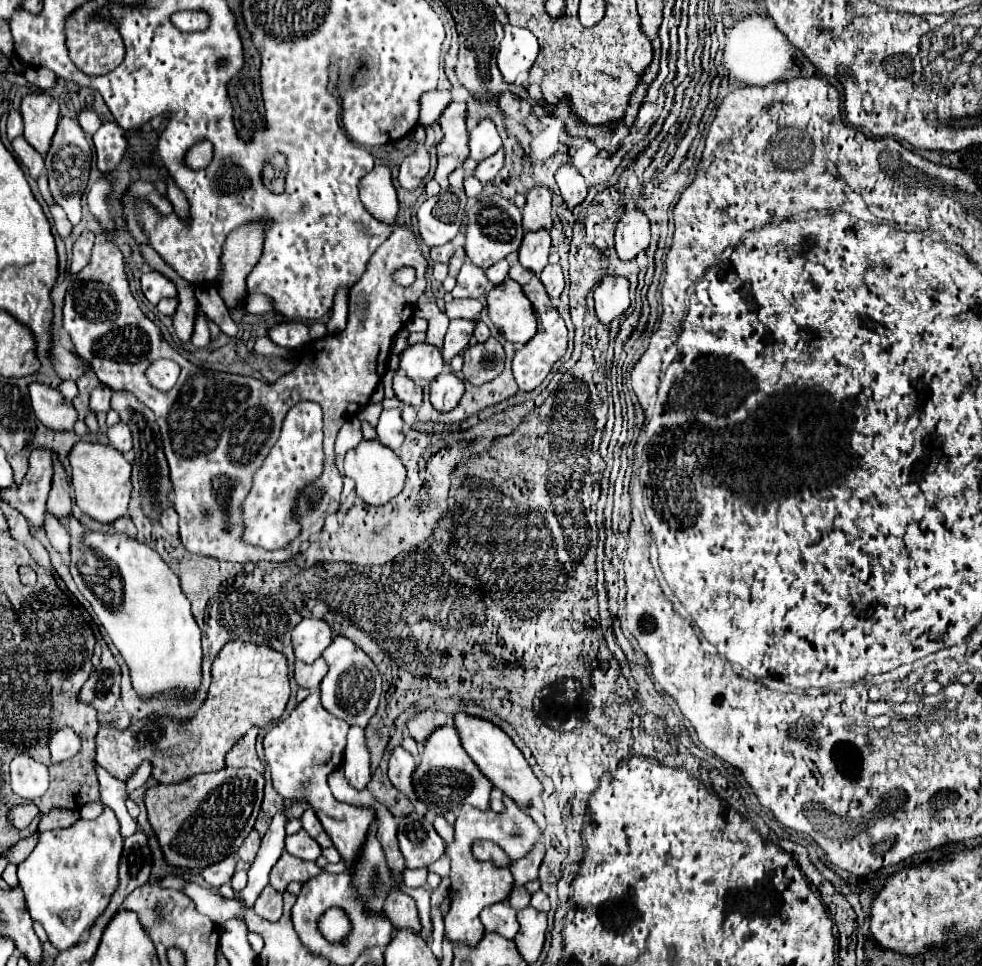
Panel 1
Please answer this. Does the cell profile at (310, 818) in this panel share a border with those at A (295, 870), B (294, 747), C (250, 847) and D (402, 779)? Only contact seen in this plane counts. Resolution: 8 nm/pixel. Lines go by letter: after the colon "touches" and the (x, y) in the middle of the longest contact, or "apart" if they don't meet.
A: apart
B: touches (322, 824)
C: apart
D: apart

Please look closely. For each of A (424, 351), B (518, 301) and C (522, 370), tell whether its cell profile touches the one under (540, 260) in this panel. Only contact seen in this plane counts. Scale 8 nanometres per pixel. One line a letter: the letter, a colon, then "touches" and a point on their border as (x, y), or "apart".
A: apart
B: apart
C: touches (525, 266)

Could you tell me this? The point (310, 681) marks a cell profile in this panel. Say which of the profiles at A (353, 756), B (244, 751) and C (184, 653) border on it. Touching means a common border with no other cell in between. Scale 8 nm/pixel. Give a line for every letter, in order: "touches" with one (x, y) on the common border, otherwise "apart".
A: apart
B: apart
C: apart

